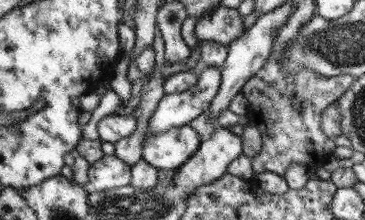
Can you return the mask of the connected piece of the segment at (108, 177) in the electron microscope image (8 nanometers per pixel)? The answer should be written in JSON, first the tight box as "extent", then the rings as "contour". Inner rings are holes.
{"extent":[88,155,131,192],"contour":[[[104,155],[88,168],[88,186],[96,192],[106,192],[131,183],[131,167],[115,155]]]}

